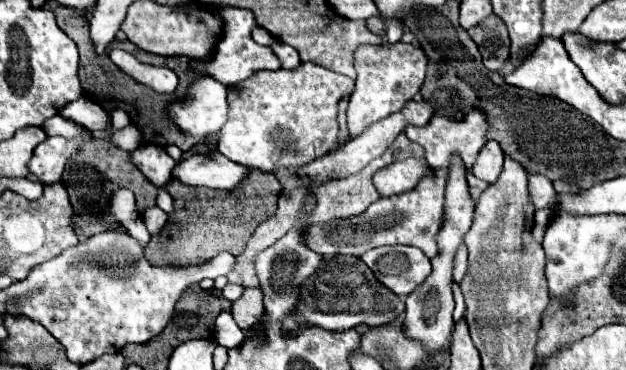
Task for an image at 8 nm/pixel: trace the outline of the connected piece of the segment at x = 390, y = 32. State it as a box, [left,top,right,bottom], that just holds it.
[386,21,404,43]

